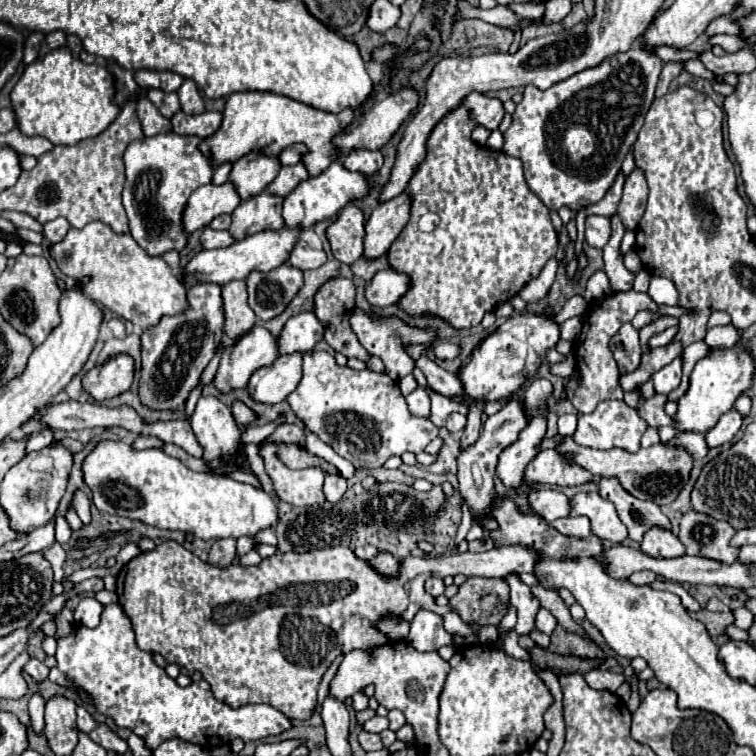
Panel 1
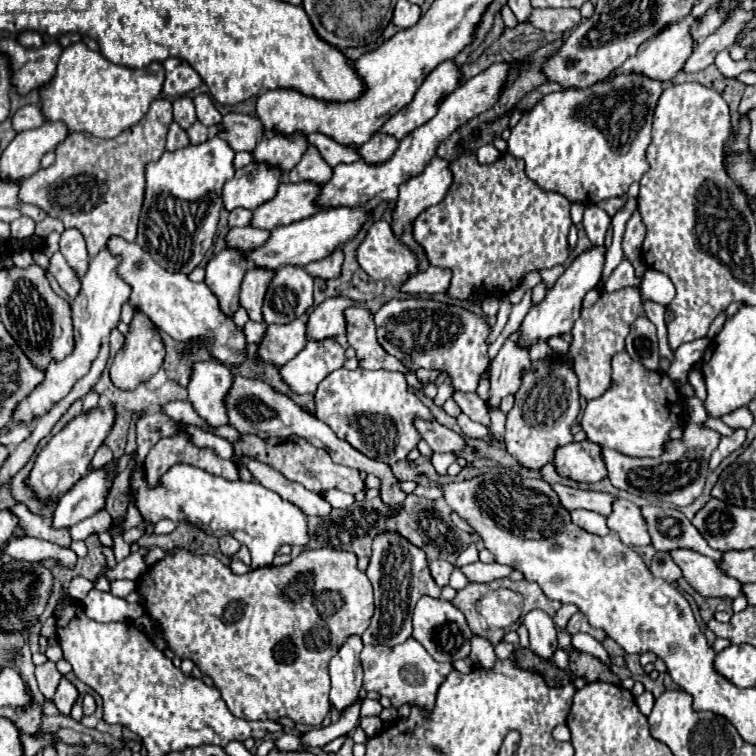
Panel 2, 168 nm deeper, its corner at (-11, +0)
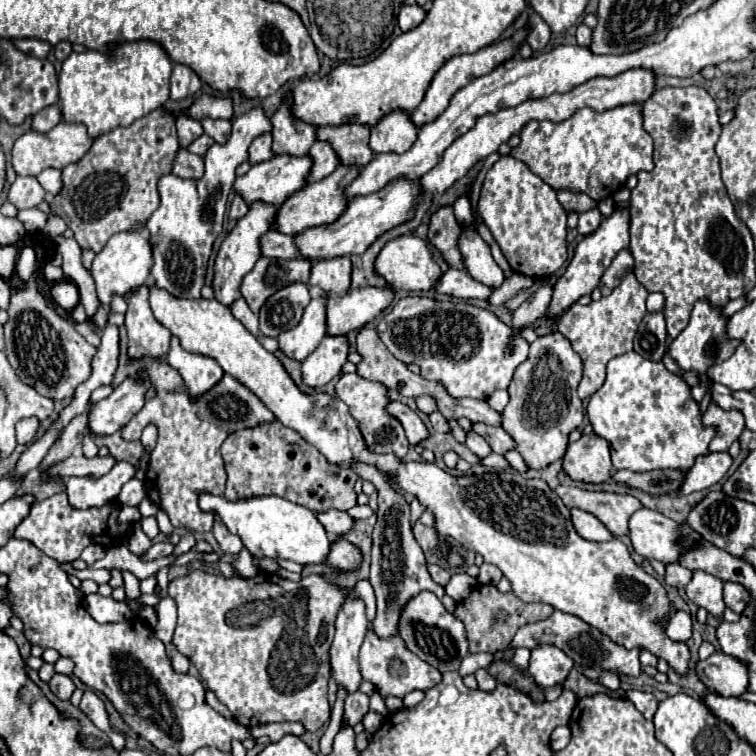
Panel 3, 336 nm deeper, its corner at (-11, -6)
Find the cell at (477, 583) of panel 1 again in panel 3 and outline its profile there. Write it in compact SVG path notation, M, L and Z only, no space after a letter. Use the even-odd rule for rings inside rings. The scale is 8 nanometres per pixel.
M478 585L466 599L462 599L456 605L456 613L454 617L460 619L466 627L468 633L468 649L470 653L490 653L490 651L498 651L498 649L506 649L512 641L512 637L522 625L528 623L536 623L546 619L554 609L546 603L524 603L520 601L512 591L510 593L500 593L494 585ZM504 611L506 617L504 619L496 619L496 613Z

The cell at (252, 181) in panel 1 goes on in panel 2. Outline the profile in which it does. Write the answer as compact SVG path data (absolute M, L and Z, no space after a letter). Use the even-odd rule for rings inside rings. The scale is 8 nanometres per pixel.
M268 131L254 147L252 159L254 163L266 163L270 167L280 167L282 177L286 177L288 171L292 171L292 167L300 161L306 147L308 147L306 137L300 133L286 137L286 135Z

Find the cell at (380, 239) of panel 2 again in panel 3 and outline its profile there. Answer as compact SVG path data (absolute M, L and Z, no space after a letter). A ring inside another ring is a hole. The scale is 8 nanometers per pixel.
M404 235L394 241L388 241L376 259L376 273L386 279L396 291L432 291L442 277L440 265L434 261L426 241L416 235Z

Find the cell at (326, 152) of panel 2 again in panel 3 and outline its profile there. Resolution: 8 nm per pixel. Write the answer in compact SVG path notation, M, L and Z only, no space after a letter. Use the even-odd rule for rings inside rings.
M328 125L318 127L318 139L332 143L334 151L338 153L344 165L366 165L372 161L374 153L368 145L370 127L368 125Z

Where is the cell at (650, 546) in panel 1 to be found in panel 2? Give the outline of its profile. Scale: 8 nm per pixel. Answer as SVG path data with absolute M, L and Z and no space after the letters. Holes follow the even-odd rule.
M676 549L670 551L672 561L682 569L684 579L704 597L730 597L736 599L742 595L742 583L726 577L712 559L700 555L698 551Z

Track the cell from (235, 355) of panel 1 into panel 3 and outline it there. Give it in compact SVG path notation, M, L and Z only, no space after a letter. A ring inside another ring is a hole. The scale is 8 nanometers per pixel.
M328 295L312 299L304 309L302 321L294 329L280 333L278 343L282 353L302 361L320 345L320 341L326 337L326 301Z

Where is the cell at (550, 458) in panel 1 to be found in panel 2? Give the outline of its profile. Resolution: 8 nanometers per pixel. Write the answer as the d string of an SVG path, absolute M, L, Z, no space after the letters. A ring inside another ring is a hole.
M592 441L570 443L556 449L556 473L578 483L596 483L606 477L606 467L600 455L600 445Z

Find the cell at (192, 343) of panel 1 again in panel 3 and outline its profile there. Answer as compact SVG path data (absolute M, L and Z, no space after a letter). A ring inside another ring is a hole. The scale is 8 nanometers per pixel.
M258 201L256 205L250 207L250 211L236 223L236 227L226 235L226 239L220 245L220 251L216 255L216 265L214 265L214 293L216 299L222 305L232 305L240 297L240 283L244 275L254 267L254 263L260 259L260 237L274 225L278 207L274 205L264 205Z

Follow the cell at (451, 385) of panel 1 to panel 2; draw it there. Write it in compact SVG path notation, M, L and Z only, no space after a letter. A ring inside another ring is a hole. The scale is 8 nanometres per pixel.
M454 391L452 399L458 403L458 407L472 419L472 421L480 421L484 425L490 425L490 415L486 409L486 403L478 397L478 393L462 393L462 391Z

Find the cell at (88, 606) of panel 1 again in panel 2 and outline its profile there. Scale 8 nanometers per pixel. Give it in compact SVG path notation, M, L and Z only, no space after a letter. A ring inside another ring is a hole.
M92 589L86 599L82 601L82 607L90 619L96 619L98 623L110 623L110 621L136 621L144 609L140 603L128 603L126 599L114 597L112 593L102 593L98 589Z

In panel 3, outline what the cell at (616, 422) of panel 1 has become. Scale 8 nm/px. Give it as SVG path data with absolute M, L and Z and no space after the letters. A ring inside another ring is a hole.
M634 351L618 355L608 363L604 385L590 397L588 417L594 433L610 443L614 469L630 469L634 473L688 469L696 457L710 453L708 445L716 435L716 427L704 427L700 403L692 397L690 385L684 381L684 377L670 373L662 361L648 361Z

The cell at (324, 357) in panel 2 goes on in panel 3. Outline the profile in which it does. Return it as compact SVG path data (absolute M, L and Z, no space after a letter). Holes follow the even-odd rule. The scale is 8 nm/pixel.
M328 335L302 363L304 383L310 387L322 387L334 379L348 361L348 349L350 343L346 335Z

